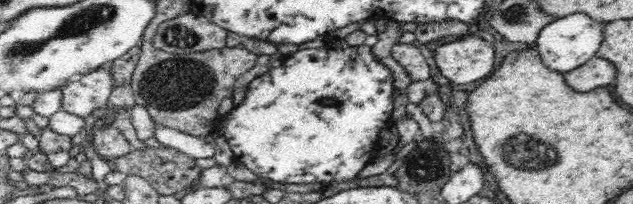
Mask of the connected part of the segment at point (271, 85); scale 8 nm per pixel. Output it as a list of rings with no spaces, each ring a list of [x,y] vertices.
[[[344,44],[338,48],[311,48],[292,53],[291,58],[284,60],[283,66],[273,66],[268,72],[253,79],[247,86],[249,90],[246,91],[243,102],[233,106],[227,114],[217,114],[215,120],[213,120],[213,126],[211,126],[211,134],[213,138],[222,136],[229,144],[229,147],[233,151],[234,162],[238,162],[242,167],[246,167],[250,172],[255,172],[257,176],[261,178],[269,178],[269,180],[275,181],[275,183],[287,184],[311,184],[311,182],[343,182],[343,180],[353,180],[355,176],[358,176],[363,170],[363,166],[367,162],[371,162],[371,148],[375,146],[379,136],[379,130],[385,124],[390,122],[391,112],[394,109],[394,97],[393,92],[393,77],[391,73],[381,66],[381,63],[373,57],[371,47],[367,45],[351,46]]]

